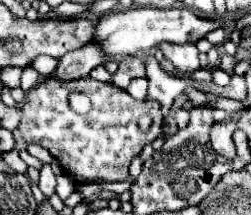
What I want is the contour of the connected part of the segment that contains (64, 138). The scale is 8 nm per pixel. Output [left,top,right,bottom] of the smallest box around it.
[19,77,163,185]

